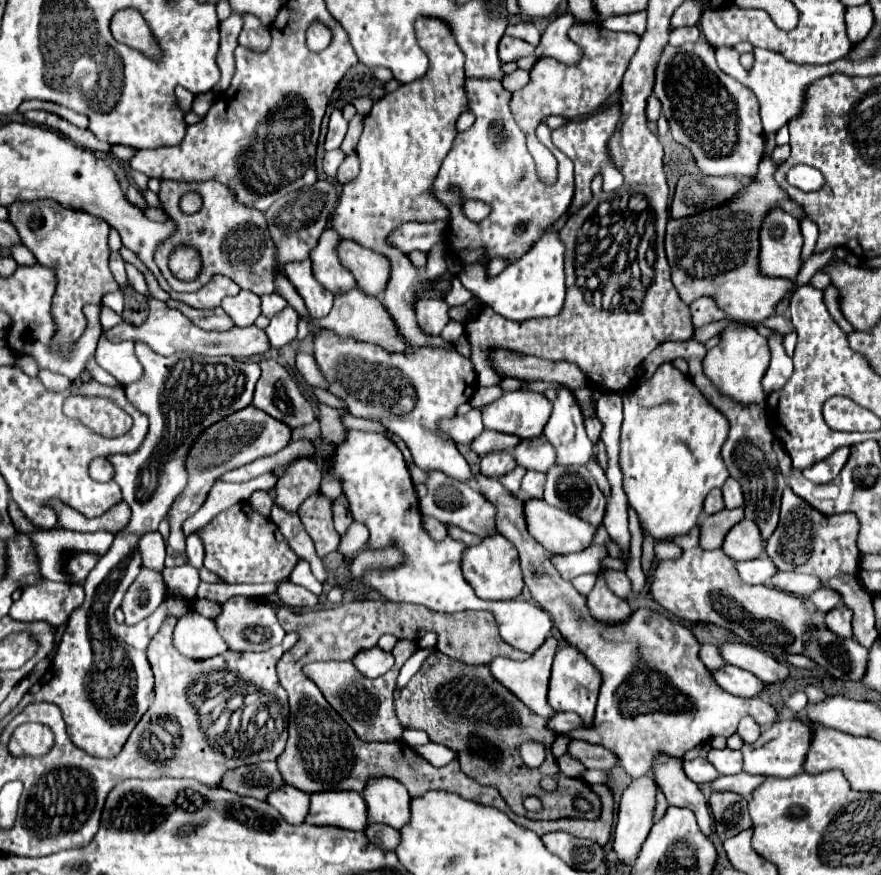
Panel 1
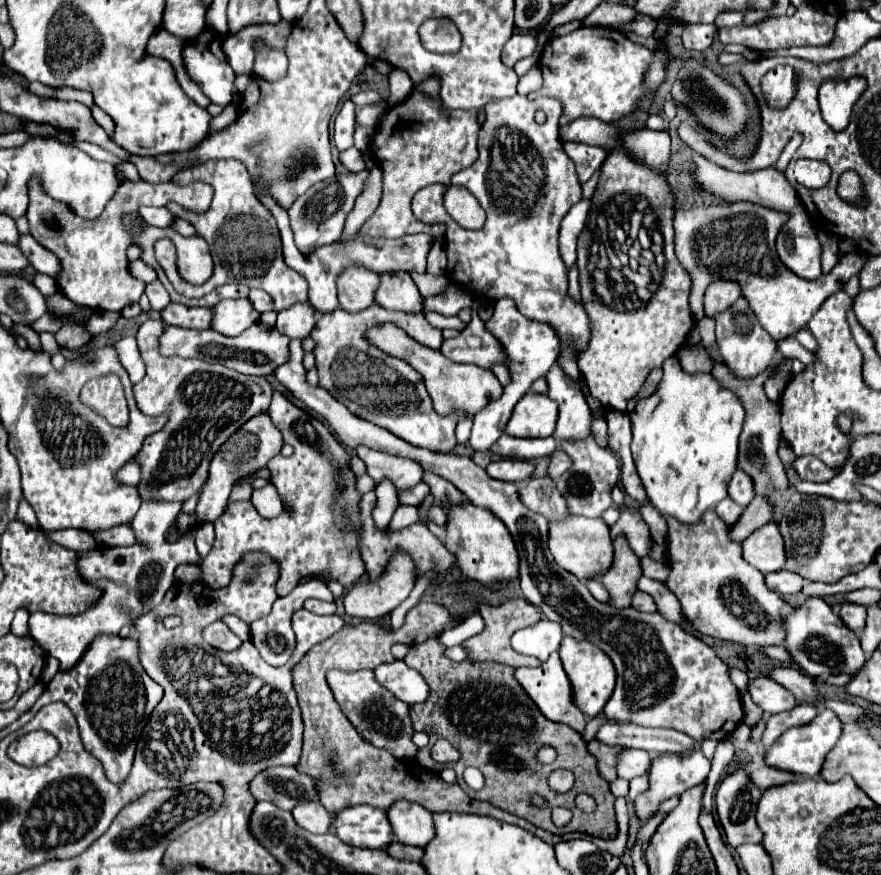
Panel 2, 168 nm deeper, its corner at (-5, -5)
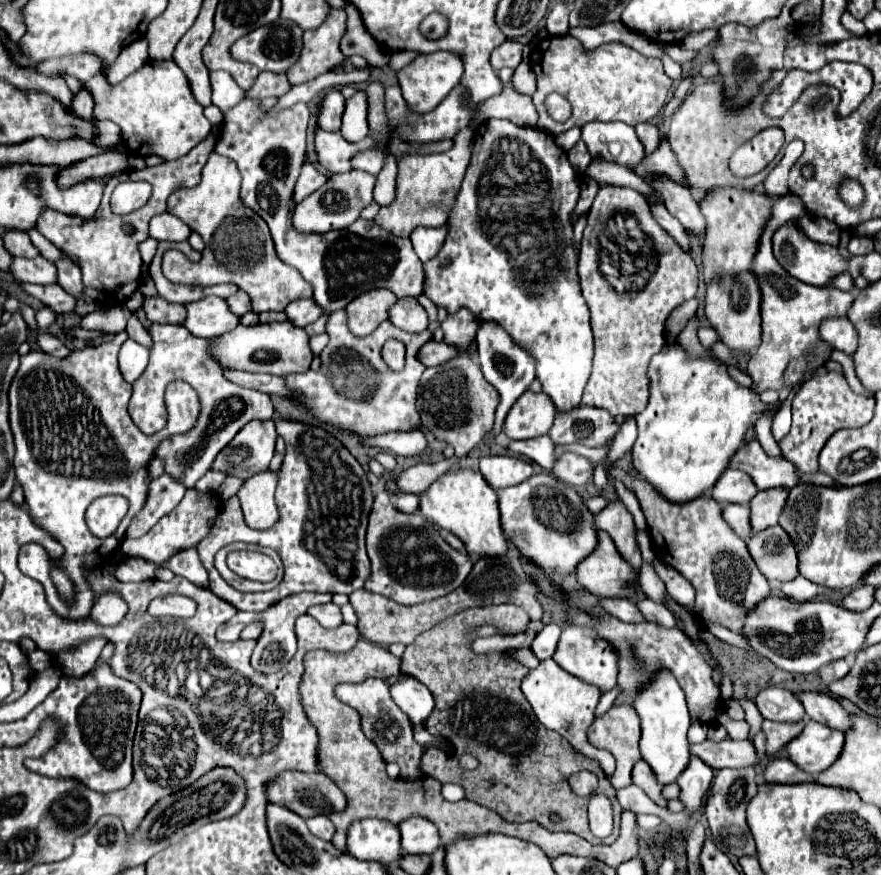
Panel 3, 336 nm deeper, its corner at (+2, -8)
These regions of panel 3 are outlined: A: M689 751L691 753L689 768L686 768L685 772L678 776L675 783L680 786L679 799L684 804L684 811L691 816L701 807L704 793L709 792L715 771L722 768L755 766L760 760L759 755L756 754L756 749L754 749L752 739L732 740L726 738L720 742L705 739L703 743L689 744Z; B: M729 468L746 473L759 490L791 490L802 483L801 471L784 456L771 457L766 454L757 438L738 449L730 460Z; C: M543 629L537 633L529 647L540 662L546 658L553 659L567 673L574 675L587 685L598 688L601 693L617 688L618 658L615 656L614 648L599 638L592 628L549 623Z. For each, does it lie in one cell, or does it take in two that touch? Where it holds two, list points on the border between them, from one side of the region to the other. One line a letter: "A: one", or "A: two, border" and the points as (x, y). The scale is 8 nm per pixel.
A: two, border (691, 756), (697, 756), (714, 771)
B: one
C: two, border (561, 624), (560, 634), (551, 658)

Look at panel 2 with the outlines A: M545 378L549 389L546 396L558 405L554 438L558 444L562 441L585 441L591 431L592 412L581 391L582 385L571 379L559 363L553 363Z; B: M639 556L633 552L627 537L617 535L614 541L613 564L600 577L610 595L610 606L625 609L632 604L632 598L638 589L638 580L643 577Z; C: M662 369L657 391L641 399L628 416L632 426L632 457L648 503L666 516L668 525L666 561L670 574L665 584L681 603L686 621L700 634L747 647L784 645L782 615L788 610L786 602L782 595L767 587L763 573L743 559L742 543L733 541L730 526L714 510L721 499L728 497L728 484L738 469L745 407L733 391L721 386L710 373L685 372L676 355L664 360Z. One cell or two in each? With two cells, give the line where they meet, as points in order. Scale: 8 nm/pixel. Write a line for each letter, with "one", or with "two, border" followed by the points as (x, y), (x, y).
A: one
B: one
C: two, border (713, 509), (707, 509), (698, 521), (691, 524), (685, 524), (674, 517), (666, 516)

